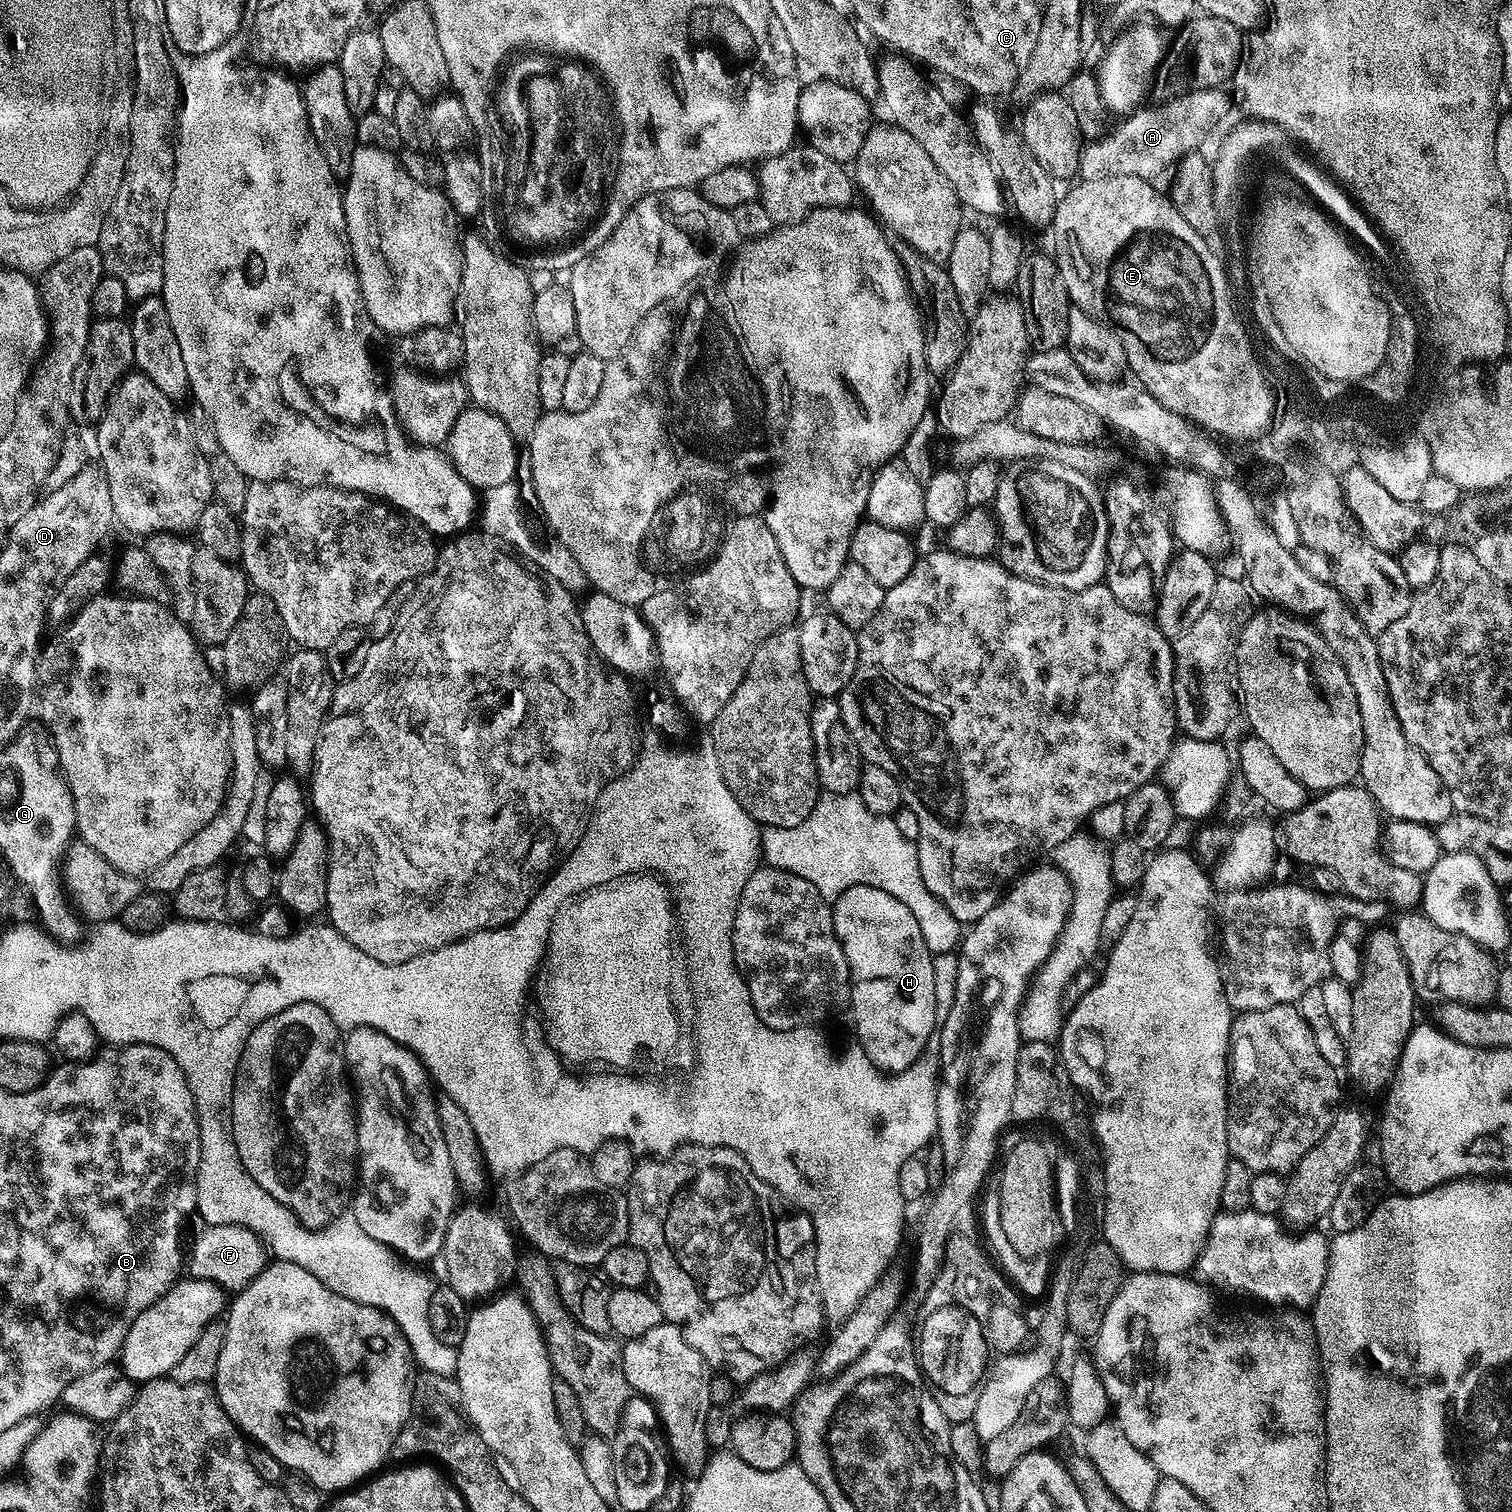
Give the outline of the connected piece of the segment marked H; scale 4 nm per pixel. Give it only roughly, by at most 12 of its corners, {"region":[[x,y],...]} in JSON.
{"region":[[886,890],[831,905],[855,1043],[906,1070],[938,1028],[925,929]]}

